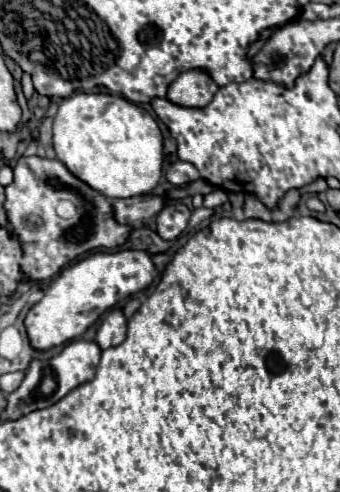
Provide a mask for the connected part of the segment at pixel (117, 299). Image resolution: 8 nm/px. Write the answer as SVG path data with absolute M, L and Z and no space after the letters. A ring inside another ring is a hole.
M120 250L120 252L96 252L84 260L64 268L52 286L44 292L44 298L26 314L26 332L30 344L38 350L60 346L80 334L84 334L106 310L124 302L128 296L146 290L158 276L152 258L144 250Z

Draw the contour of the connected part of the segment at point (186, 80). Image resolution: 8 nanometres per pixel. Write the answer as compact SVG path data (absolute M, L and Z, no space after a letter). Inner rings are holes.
M190 70L182 72L174 84L168 88L168 100L178 106L192 106L192 108L204 108L216 94L218 86L210 76L202 70Z

